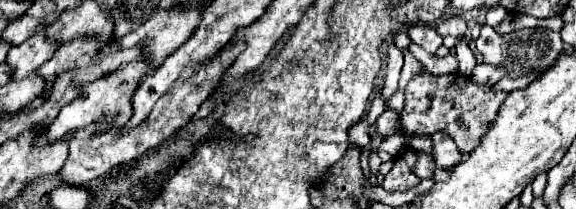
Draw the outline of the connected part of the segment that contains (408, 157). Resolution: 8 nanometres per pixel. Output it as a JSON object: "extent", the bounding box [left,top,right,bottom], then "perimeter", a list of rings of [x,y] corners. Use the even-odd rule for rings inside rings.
{"extent":[383,147,421,193],"perimeter":[[[409,147],[405,153],[401,153],[395,159],[391,171],[385,175],[383,189],[393,193],[393,191],[409,191],[415,185],[419,185],[421,179],[413,173],[413,167],[417,165],[417,161],[419,161],[419,153],[413,147]]]}

